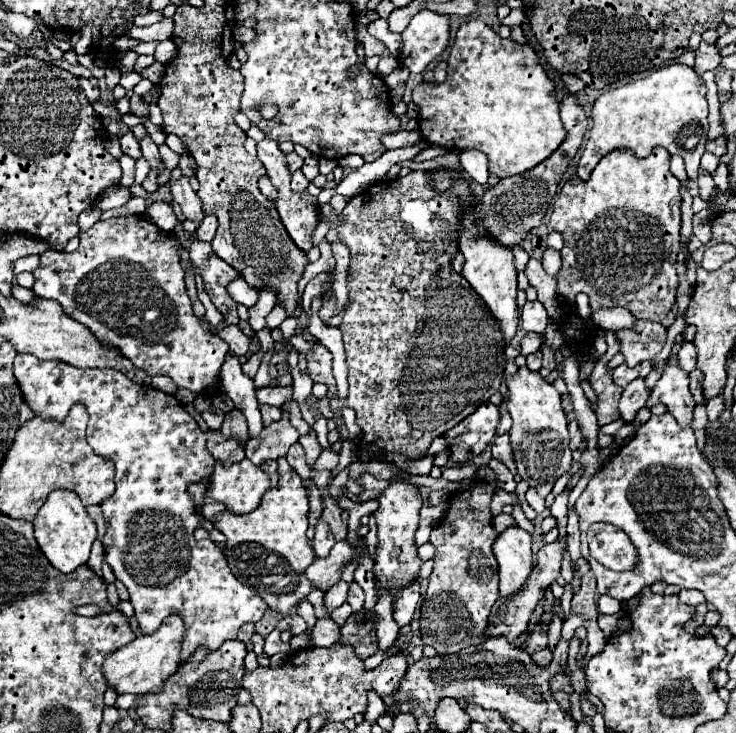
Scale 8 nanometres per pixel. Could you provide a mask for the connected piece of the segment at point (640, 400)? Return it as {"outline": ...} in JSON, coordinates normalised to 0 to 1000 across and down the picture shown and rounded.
{"outline":[[[872,514],[861,517],[861,520],[848,531],[848,536],[845,536],[845,542],[842,542],[842,553],[840,553],[840,558],[842,558],[842,572],[845,572],[848,577],[859,577],[861,569],[864,569],[864,563],[867,563],[867,561],[875,555],[875,550],[880,547],[880,539],[883,539],[883,533],[878,531],[875,517],[872,517]]]}

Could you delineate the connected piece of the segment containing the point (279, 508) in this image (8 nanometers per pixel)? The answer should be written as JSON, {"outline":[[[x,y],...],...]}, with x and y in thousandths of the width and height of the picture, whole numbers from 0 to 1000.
{"outline":[[[389,623],[378,626],[378,648],[378,662],[359,673],[348,697],[318,703],[304,694],[288,708],[288,714],[307,730],[307,763],[318,787],[342,801],[367,831],[389,839],[424,806],[424,795],[413,787],[413,776],[429,763],[429,757],[416,733],[418,675],[410,664],[410,653],[389,632]]]}

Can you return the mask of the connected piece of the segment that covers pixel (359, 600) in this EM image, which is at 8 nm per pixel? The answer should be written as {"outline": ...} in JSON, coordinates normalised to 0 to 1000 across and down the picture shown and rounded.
{"outline":[[[478,795],[476,804],[473,804],[473,817],[470,817],[478,828],[478,836],[489,836],[492,834],[492,825],[495,825],[495,806],[486,795]]]}

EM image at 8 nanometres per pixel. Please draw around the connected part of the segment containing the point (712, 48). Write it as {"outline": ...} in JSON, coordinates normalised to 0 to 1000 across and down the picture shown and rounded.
{"outline":[[[951,59],[951,67],[946,70],[946,100],[954,102],[957,97],[967,97],[978,89],[978,67],[973,64],[973,59]]]}

